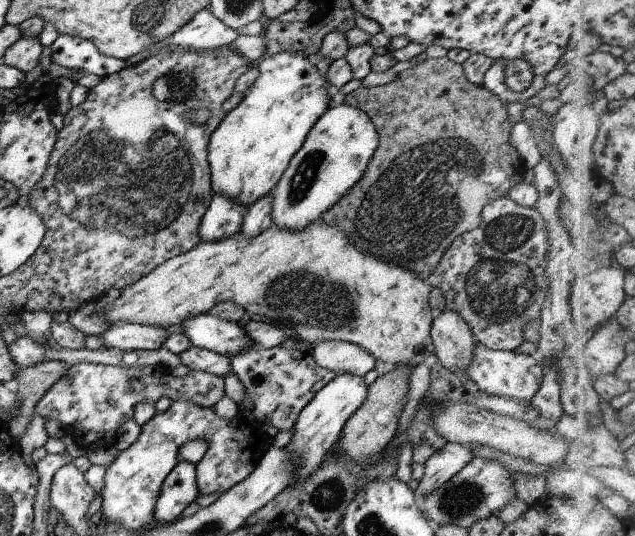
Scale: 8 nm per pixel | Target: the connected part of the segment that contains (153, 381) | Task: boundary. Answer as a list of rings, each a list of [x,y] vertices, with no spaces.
[[[80,362],[69,367],[68,373],[50,386],[36,403],[35,413],[44,420],[60,421],[66,433],[70,433],[82,450],[87,451],[90,441],[100,437],[112,439],[116,429],[133,417],[136,404],[154,404],[160,397],[168,397],[173,402],[184,400],[200,407],[212,408],[224,396],[222,380],[221,377],[200,370],[190,370],[188,374],[178,377],[153,366],[118,367]]]

